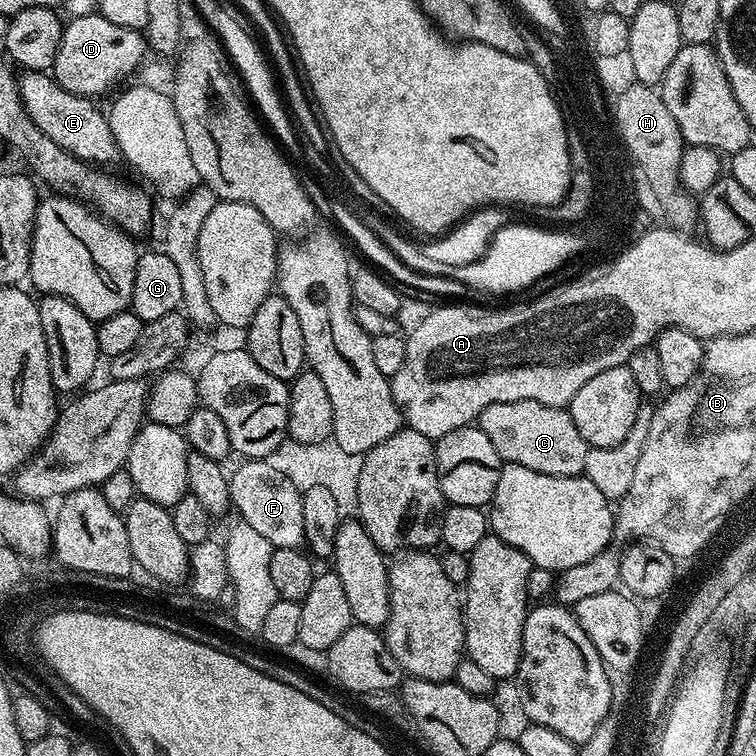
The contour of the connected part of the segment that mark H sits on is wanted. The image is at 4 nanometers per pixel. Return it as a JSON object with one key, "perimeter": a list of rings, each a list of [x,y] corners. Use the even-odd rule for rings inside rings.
{"perimeter":[[[639,82],[613,101],[612,108],[622,140],[635,160],[633,163],[643,170],[651,183],[655,195],[662,202],[669,225],[677,231],[690,231],[699,221],[699,203],[691,193],[685,191],[680,182],[681,158],[686,145],[674,114],[667,109],[653,85]]]}

